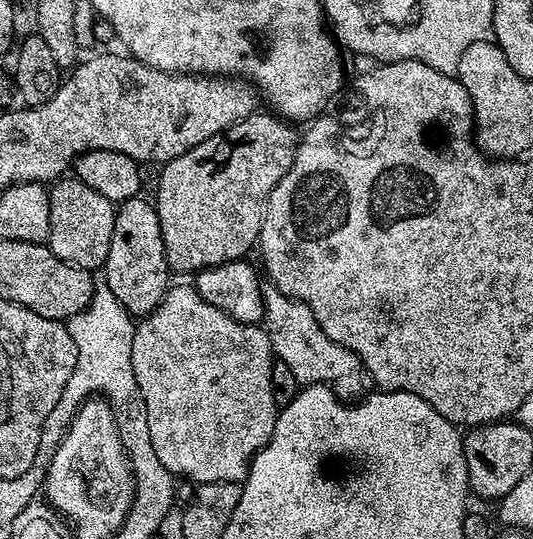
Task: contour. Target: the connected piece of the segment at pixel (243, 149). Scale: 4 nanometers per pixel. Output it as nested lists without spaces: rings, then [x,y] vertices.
[[[258,110],[227,130],[207,138],[207,142],[199,142],[199,146],[187,150],[187,154],[179,154],[179,158],[169,160],[160,169],[155,207],[163,230],[165,257],[174,273],[196,274],[232,260],[244,260],[260,241],[265,203],[283,174],[291,170],[299,143],[298,133],[289,129],[292,128],[290,121],[264,111]]]

